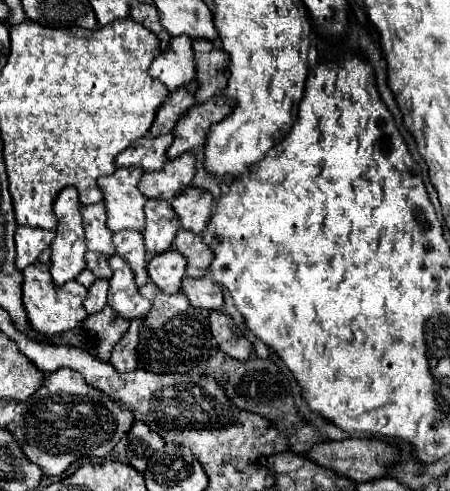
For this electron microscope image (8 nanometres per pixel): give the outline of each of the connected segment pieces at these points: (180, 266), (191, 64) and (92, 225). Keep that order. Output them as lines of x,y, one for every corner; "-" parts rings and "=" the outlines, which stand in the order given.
176,250
156,254
148,264
150,282
154,282
166,294
178,294
186,270
186,258
=
172,38
170,48
152,62
150,76
164,82
170,92
192,82
196,78
196,56
192,38
=
102,202
82,206
82,218
84,218
88,250
96,250
112,256
116,250
112,244
112,232
106,226
106,206
102,206

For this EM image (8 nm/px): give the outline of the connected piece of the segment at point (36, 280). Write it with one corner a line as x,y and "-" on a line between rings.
36,262
34,266
28,266
24,272
24,306
28,312
28,322
30,326
44,334
44,336
58,336
62,332
74,330
82,324
82,320
88,316
82,302
88,294
88,288
84,288
82,284
78,284
76,280
66,282
64,286
54,286
52,284
52,276
48,272
48,262

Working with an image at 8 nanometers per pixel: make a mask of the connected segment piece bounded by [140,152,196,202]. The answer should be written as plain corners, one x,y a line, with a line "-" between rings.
186,152
176,160
168,160
166,166
158,172
144,172
140,180
140,190
148,198
162,198
170,202
176,194
190,186
194,174
196,160
190,152

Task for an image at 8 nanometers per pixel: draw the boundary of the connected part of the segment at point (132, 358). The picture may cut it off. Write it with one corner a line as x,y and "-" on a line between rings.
144,318
132,320
126,336
118,342
118,346
114,346
112,356
110,356
110,364
112,364
116,370
128,372
128,370
134,370
134,368
138,366
138,340
140,340
142,320
144,320

